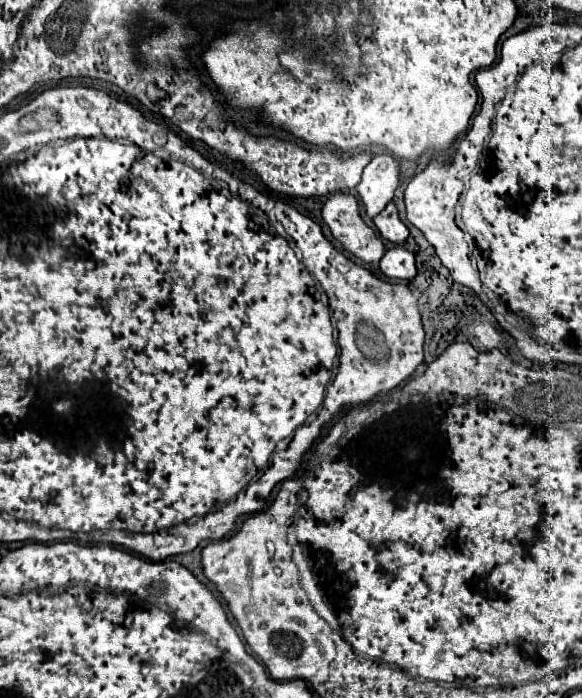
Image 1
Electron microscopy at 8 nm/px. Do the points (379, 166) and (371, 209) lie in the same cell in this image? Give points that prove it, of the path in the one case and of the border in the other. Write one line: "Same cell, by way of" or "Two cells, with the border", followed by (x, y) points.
Same cell, by way of (377, 187)

